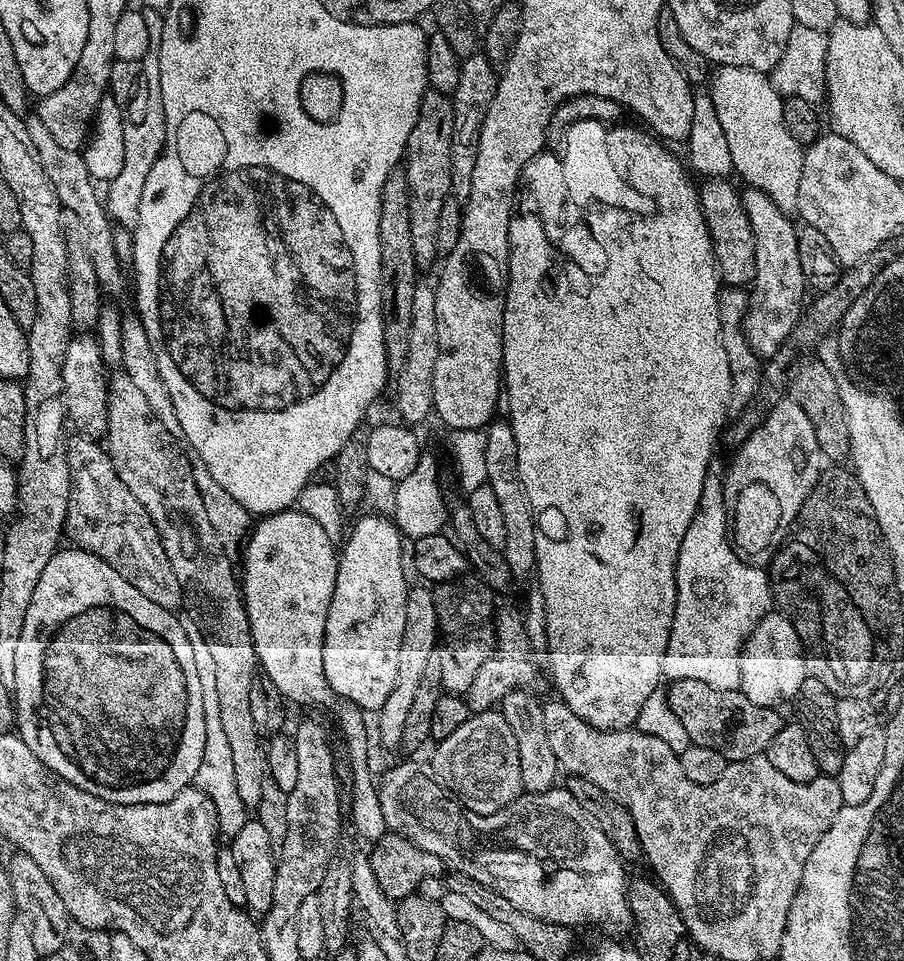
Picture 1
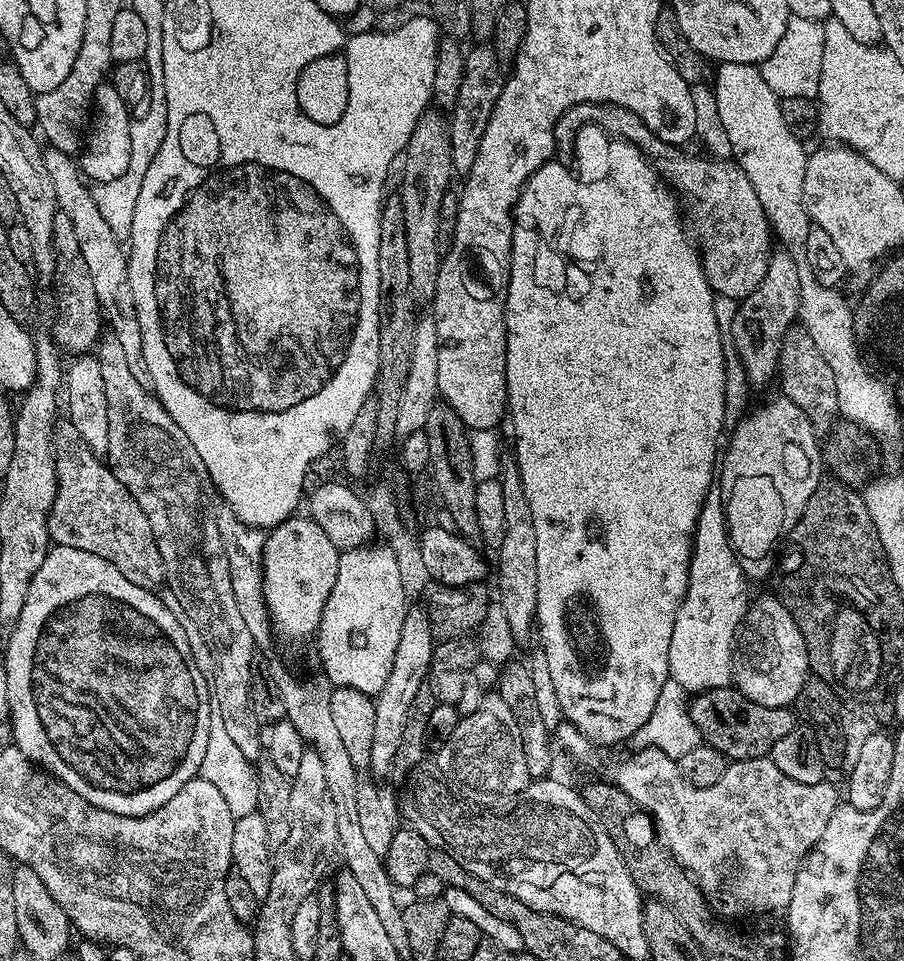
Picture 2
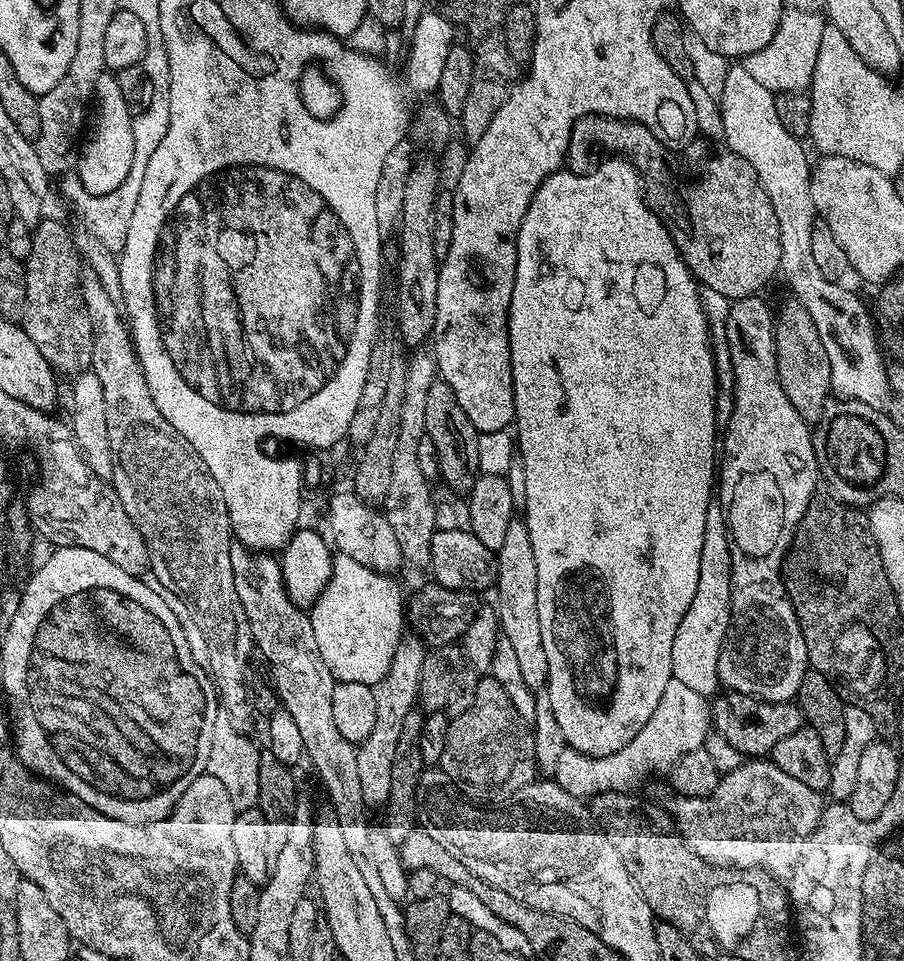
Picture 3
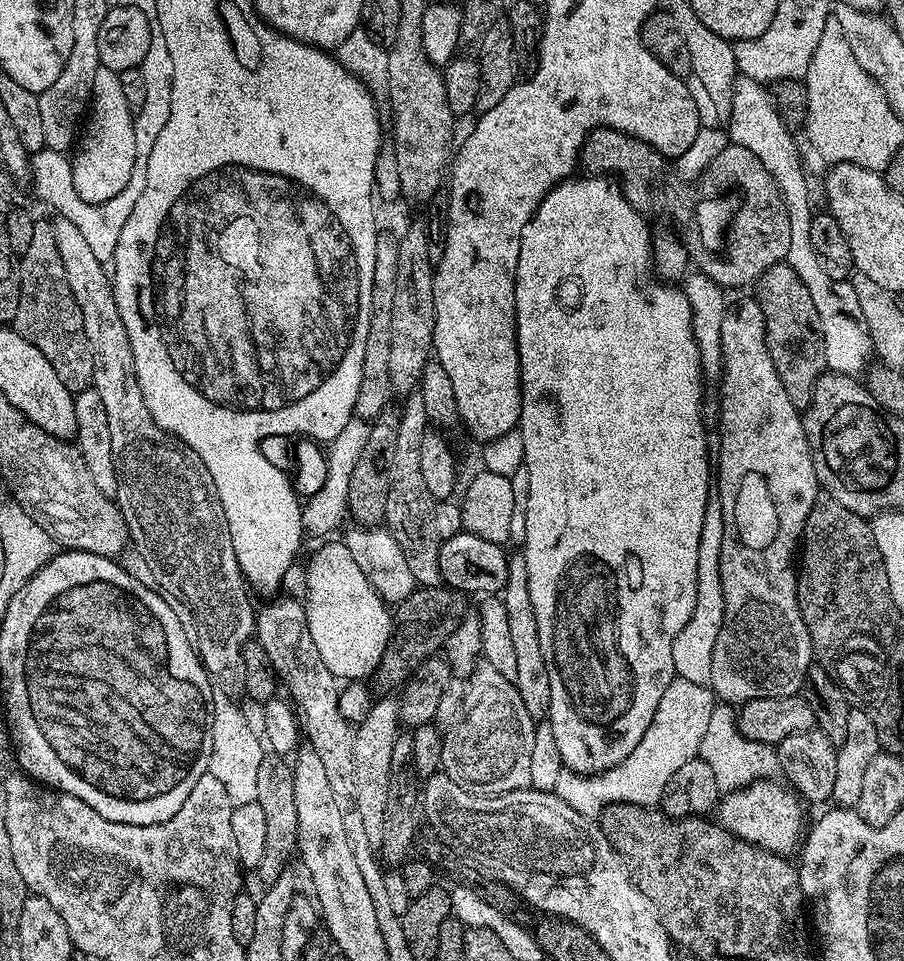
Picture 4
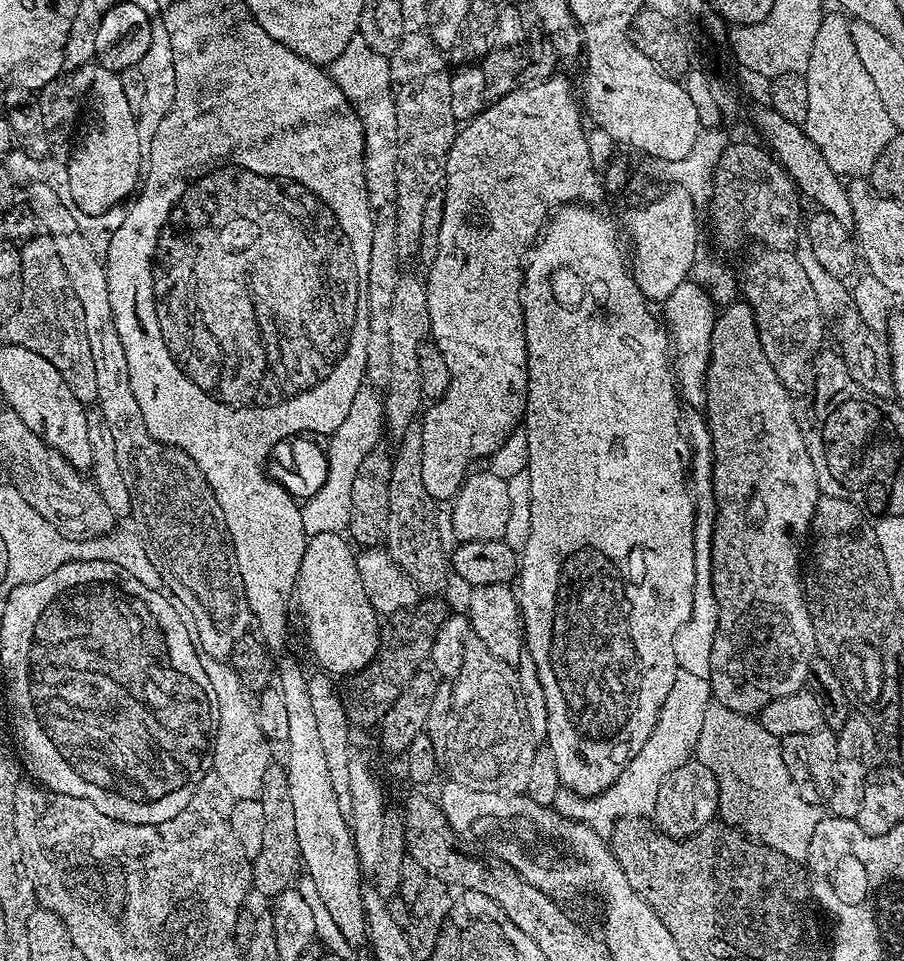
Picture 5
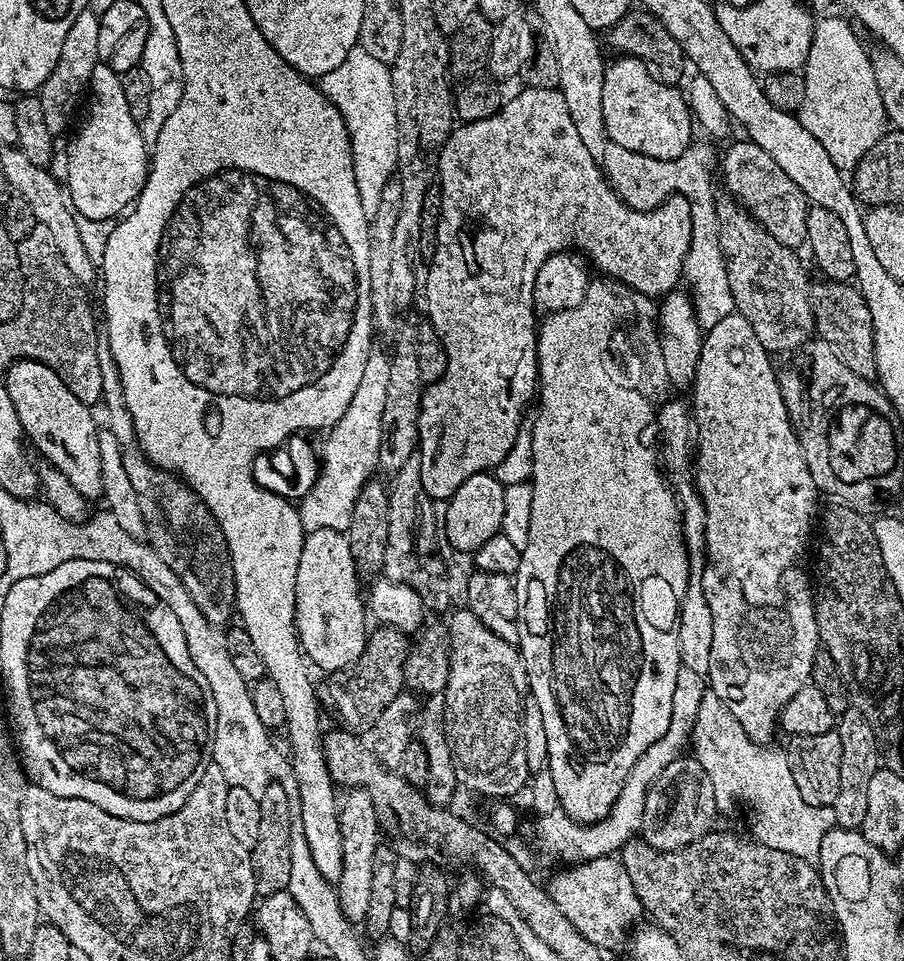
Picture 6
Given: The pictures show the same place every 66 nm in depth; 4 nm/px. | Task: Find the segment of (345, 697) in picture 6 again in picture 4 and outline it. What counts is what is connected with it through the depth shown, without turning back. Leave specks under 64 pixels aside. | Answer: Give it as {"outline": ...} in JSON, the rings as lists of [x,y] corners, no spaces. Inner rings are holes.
{"outline":[[[418,586],[412,591],[410,598],[395,605],[392,612],[392,640],[386,646],[386,650],[382,654],[382,662],[374,673],[374,681],[376,680],[377,686],[384,691],[381,693],[391,693],[388,691],[396,683],[399,685],[409,675],[410,669],[419,668],[423,660],[429,660],[443,649],[450,634],[454,634],[454,630],[460,625],[460,619],[464,617],[466,611],[464,600],[466,600],[465,593],[458,592],[455,588]]]}

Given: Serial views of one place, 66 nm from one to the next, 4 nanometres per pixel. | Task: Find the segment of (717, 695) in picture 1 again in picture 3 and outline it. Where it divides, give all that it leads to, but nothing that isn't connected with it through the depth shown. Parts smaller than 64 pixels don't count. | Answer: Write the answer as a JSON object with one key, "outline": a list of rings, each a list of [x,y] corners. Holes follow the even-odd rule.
{"outline":[[[725,691],[724,696],[711,701],[711,723],[715,731],[734,750],[740,752],[744,758],[764,758],[782,742],[782,738],[787,738],[794,734],[794,730],[805,727],[804,715],[800,713],[800,707],[795,702],[786,700],[760,700],[757,696],[747,696],[741,692]]]}

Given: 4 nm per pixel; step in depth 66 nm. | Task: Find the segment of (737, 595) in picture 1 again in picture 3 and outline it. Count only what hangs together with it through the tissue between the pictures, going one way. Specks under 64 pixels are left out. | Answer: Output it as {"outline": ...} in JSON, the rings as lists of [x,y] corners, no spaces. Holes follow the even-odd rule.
{"outline":[[[719,499],[708,503],[706,534],[702,542],[702,558],[698,570],[698,590],[690,602],[690,610],[682,618],[674,634],[672,675],[683,685],[701,690],[721,687],[718,678],[718,656],[728,633],[732,617],[732,549],[728,546],[728,522]]]}

